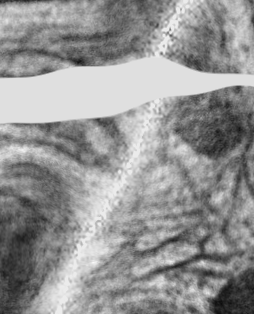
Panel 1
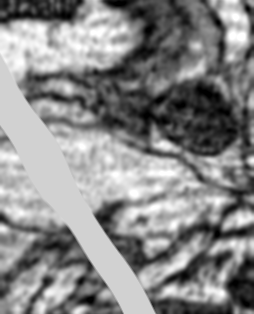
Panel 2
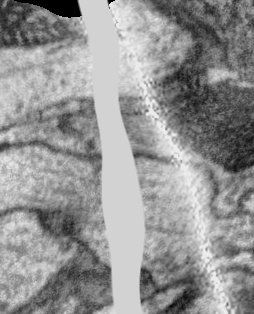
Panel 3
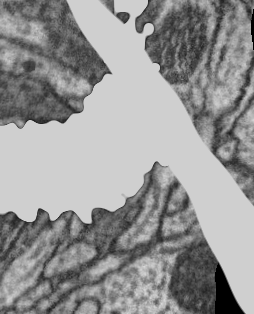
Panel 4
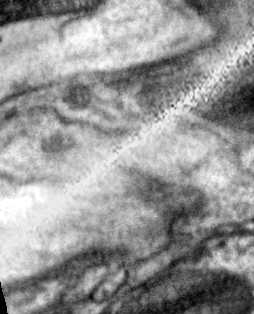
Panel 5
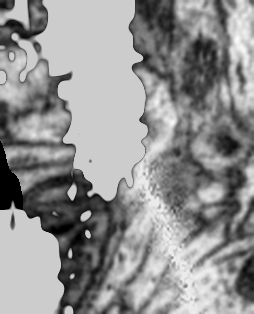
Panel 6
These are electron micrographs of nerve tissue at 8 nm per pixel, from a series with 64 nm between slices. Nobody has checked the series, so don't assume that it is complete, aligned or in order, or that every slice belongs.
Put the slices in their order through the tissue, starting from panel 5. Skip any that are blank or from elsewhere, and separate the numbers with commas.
5, 3, 2, 1, 6, 4

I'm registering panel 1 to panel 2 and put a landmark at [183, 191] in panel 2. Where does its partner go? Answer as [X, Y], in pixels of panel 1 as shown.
[172, 204]

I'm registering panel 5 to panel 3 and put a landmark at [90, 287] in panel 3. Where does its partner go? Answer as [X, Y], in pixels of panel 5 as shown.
[138, 241]

